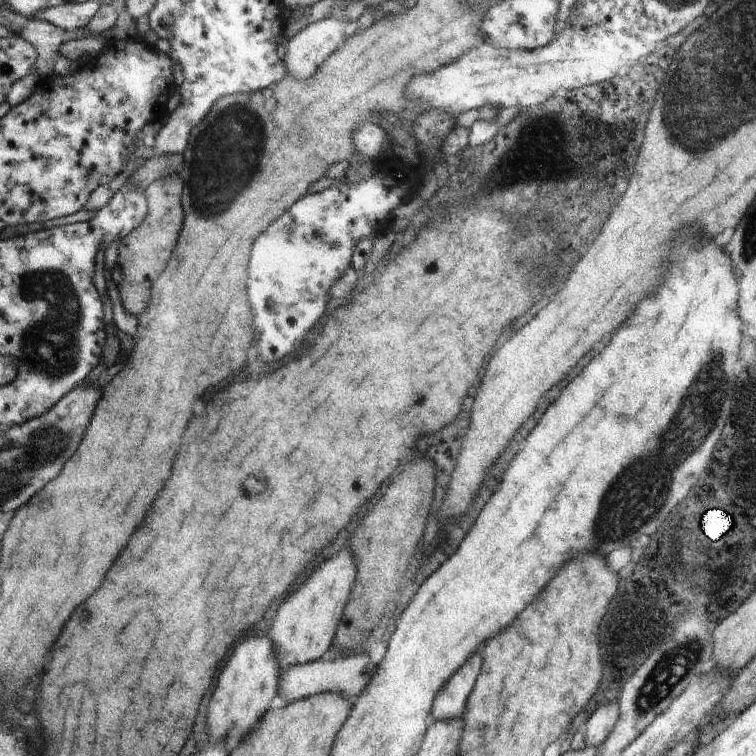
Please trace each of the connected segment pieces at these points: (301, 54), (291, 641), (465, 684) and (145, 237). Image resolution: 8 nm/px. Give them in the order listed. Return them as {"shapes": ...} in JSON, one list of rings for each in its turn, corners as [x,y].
{"shapes":[[[[345,17],[339,20],[328,18],[309,24],[295,35],[290,33],[283,56],[290,72],[288,76],[298,80],[313,76],[322,62],[340,48],[348,24]]],[[[340,550],[334,558],[320,564],[314,574],[300,586],[300,590],[290,596],[276,614],[276,620],[270,630],[270,638],[278,648],[278,660],[282,662],[281,674],[288,668],[318,660],[332,646],[338,622],[350,598],[356,578],[356,564],[348,550]]],[[[482,652],[472,654],[470,658],[474,658],[474,660],[466,660],[465,665],[445,683],[445,687],[434,698],[434,721],[448,722],[448,720],[456,720],[462,716],[466,698],[474,690],[474,682],[480,674]]],[[[180,173],[158,178],[145,189],[145,192],[148,199],[145,221],[119,242],[120,253],[117,260],[117,265],[122,271],[122,282],[117,286],[122,305],[125,306],[126,313],[136,317],[148,310],[152,288],[172,257],[185,220],[183,207],[180,206],[180,194],[182,194]]]]}

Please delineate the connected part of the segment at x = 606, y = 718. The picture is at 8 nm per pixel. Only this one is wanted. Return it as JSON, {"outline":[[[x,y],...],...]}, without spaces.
{"outline":[[[616,698],[605,700],[605,704],[601,704],[592,712],[583,727],[586,746],[600,746],[607,741],[620,716],[621,708]]]}

